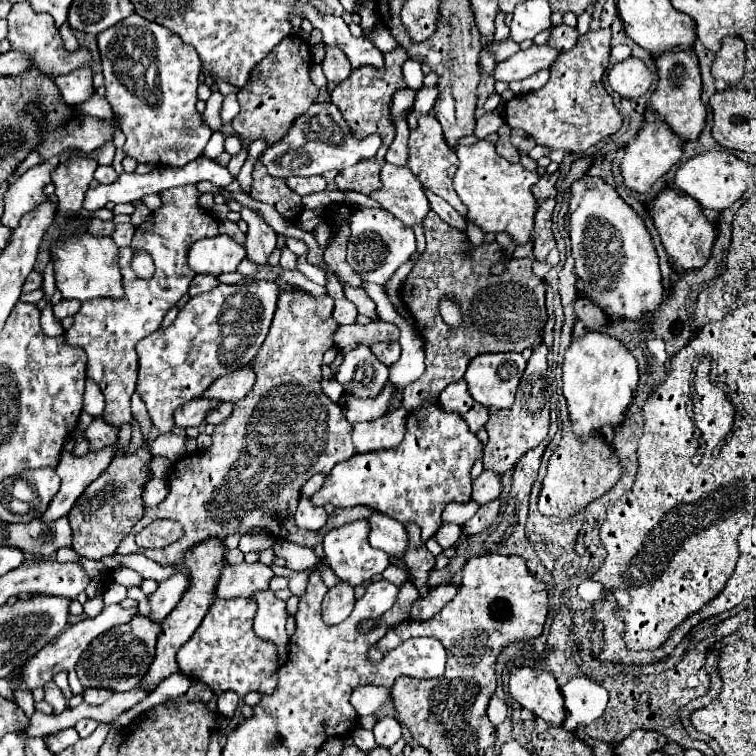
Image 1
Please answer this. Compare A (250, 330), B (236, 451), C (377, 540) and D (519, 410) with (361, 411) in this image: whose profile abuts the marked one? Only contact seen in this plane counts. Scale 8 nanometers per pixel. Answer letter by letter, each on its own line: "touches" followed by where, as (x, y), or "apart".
A: apart
B: touches (344, 415)
C: apart
D: apart

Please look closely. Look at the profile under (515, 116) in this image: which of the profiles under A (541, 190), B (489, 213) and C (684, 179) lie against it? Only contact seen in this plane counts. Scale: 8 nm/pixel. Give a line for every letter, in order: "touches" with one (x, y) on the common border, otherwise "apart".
A: apart
B: apart
C: apart

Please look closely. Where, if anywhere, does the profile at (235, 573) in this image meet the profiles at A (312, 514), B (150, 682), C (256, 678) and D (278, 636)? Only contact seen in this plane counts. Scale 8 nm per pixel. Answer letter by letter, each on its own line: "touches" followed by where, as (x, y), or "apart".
A: apart
B: touches (217, 579)
C: touches (233, 597)
D: touches (259, 590)

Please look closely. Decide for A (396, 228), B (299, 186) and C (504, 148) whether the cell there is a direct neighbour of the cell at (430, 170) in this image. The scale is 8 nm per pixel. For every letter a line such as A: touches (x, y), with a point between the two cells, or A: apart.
A: apart
B: apart
C: apart

